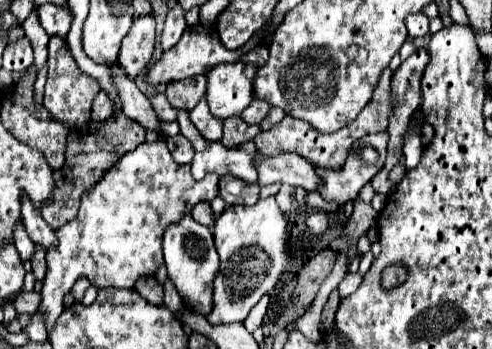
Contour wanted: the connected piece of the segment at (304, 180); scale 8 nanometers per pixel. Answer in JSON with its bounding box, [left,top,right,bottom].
[257,154,319,192]

